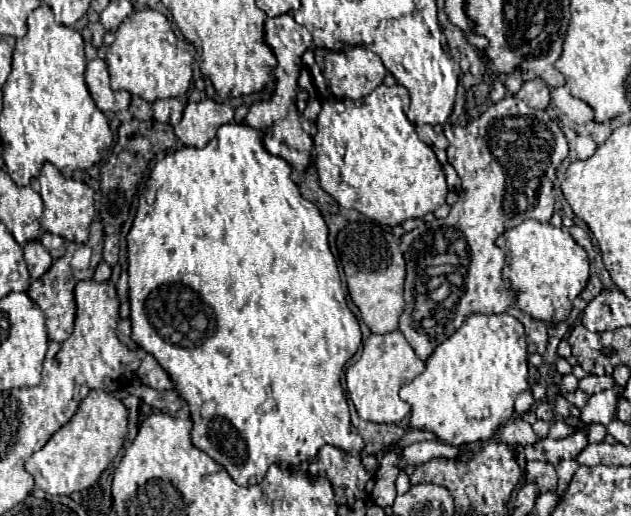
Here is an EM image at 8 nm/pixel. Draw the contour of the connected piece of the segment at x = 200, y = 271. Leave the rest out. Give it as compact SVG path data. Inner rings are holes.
M227 123L219 127L215 139L211 139L203 149L181 147L173 155L167 155L163 161L159 161L153 167L145 193L139 199L139 209L133 227L127 235L127 251L131 303L129 319L133 327L131 339L157 359L157 363L167 371L167 375L175 383L179 397L187 401L193 421L193 445L205 451L215 463L219 463L237 485L247 485L249 477L257 477L257 481L261 483L271 463L285 463L295 467L301 463L311 463L317 459L317 451L323 445L333 445L343 451L363 449L363 439L359 437L359 433L355 433L349 421L349 405L341 387L343 367L362 345L359 323L347 307L345 293L341 289L339 269L327 243L327 225L319 209L311 201L301 197L299 187L291 181L289 163L265 151L261 143L261 131L251 129L249 125ZM267 395L271 395L273 405L261 407L267 401ZM207 401L215 403L215 411L211 417L201 417L201 407Z

